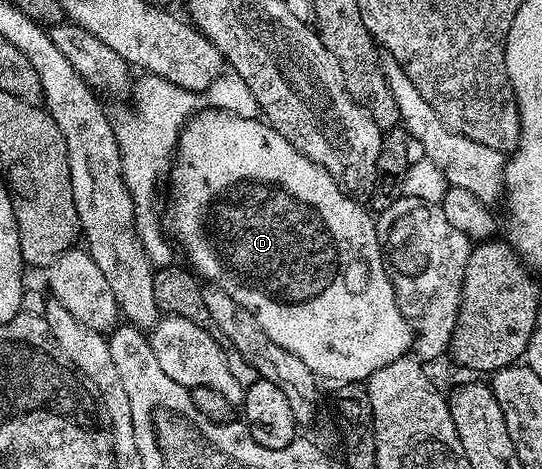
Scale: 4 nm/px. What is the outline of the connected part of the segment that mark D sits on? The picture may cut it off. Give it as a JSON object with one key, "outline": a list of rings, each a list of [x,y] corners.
{"outline":[[[223,108],[223,110],[202,110],[195,118],[190,118],[186,122],[186,127],[181,127],[178,134],[178,149],[172,158],[172,165],[168,170],[168,182],[170,178],[170,199],[166,202],[166,210],[164,209],[164,225],[166,233],[171,239],[186,253],[186,258],[189,269],[193,271],[199,279],[205,280],[207,283],[213,284],[221,288],[228,296],[232,296],[232,300],[236,300],[236,304],[240,304],[240,308],[244,308],[250,315],[253,316],[254,322],[260,324],[260,328],[268,336],[268,340],[272,340],[276,344],[280,344],[280,348],[284,348],[288,352],[292,352],[296,356],[300,356],[300,360],[304,360],[304,364],[308,364],[308,368],[319,379],[325,380],[325,378],[331,378],[334,382],[354,382],[350,384],[362,384],[365,383],[372,375],[380,368],[384,368],[388,364],[395,362],[397,358],[403,357],[414,345],[414,335],[416,333],[415,327],[409,322],[404,315],[400,312],[398,307],[398,301],[394,295],[394,289],[390,283],[390,277],[386,271],[386,266],[382,262],[382,249],[378,243],[378,228],[373,217],[369,218],[366,215],[367,207],[361,206],[361,201],[355,200],[353,197],[348,196],[347,191],[343,190],[338,185],[337,180],[333,178],[329,172],[324,169],[323,166],[318,166],[310,159],[307,154],[303,154],[302,151],[297,150],[289,140],[280,133],[279,130],[275,130],[269,122],[265,120],[259,120],[257,122],[254,116],[243,116],[231,112],[229,109]]]}

